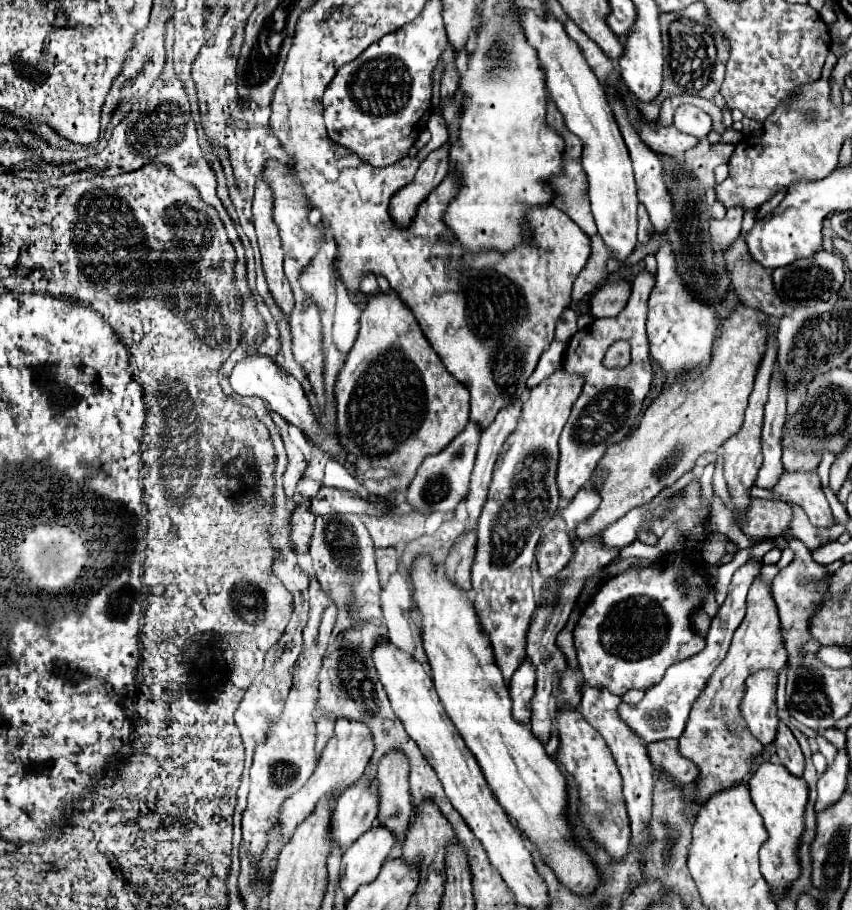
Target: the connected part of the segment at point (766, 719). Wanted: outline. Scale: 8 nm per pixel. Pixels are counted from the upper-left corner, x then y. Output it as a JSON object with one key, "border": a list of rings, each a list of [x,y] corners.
{"border":[[[767,669],[753,673],[747,679],[747,691],[741,705],[741,713],[745,721],[749,723],[753,735],[763,745],[775,739],[779,725],[777,703],[775,703],[777,683],[779,683],[779,673],[771,673]]]}

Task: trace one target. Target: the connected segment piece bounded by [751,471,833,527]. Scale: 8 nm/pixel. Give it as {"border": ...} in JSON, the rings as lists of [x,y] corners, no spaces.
{"border":[[[817,471],[813,473],[783,473],[779,479],[779,485],[775,485],[775,493],[767,493],[765,489],[753,486],[753,497],[759,499],[775,499],[775,501],[787,501],[803,507],[807,517],[819,517],[819,527],[833,525],[831,507],[827,503],[827,497],[821,489],[821,481]]]}

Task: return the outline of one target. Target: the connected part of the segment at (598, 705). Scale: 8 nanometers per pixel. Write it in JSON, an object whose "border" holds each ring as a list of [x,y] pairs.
{"border":[[[585,687],[583,689],[583,701],[581,701],[581,715],[587,723],[591,723],[601,737],[607,741],[613,759],[619,767],[619,773],[623,777],[623,795],[627,803],[627,813],[631,819],[631,831],[633,831],[633,845],[639,849],[645,849],[649,843],[649,831],[647,821],[651,817],[651,791],[653,791],[653,765],[647,755],[647,747],[631,733],[631,729],[625,725],[625,721],[619,717],[619,705],[621,697],[611,695],[607,689],[599,687]]]}

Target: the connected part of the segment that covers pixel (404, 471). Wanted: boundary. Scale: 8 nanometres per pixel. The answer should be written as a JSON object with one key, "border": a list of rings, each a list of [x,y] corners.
{"border":[[[397,291],[373,293],[361,313],[361,329],[355,339],[353,349],[337,377],[335,385],[337,399],[337,429],[341,435],[343,451],[353,453],[359,469],[385,467],[395,473],[395,477],[381,481],[363,481],[363,487],[379,497],[389,497],[391,491],[403,491],[415,477],[423,457],[439,453],[451,443],[469,421],[469,391],[451,373],[445,371],[439,357],[431,349],[429,341],[419,329],[419,323],[411,309],[403,305]]]}

